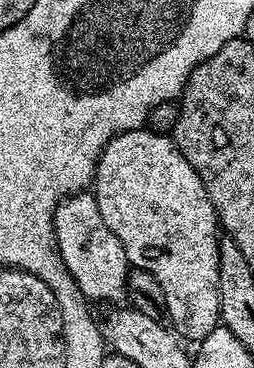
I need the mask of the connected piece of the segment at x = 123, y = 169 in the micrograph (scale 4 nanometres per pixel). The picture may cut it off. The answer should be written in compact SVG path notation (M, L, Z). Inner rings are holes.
M144 127L117 135L103 148L103 154L99 157L99 162L95 168L93 192L97 203L97 211L101 211L101 219L105 219L105 227L109 227L109 231L113 231L113 235L117 235L117 239L121 239L121 247L125 247L128 262L134 268L149 271L153 275L153 279L157 279L161 283L161 291L165 291L166 320L169 322L170 328L180 338L186 339L188 337L192 343L203 341L205 335L209 335L209 331L213 331L213 327L220 324L221 321L219 316L219 242L221 240L221 226L219 217L215 214L213 203L205 191L205 183L201 183L201 175L197 175L197 171L193 171L193 167L189 167L189 159L185 159L185 155L181 155L181 151L175 146L174 140L170 136L153 133L150 129Z

